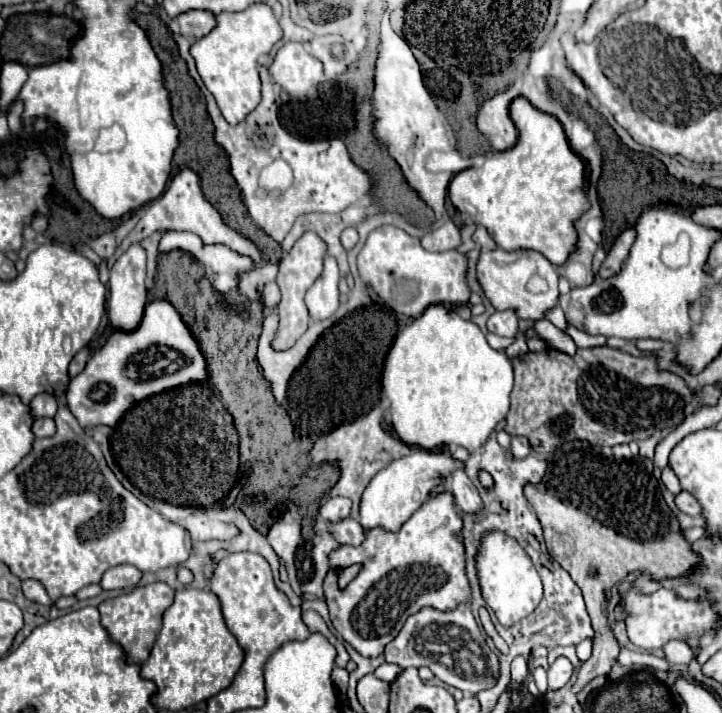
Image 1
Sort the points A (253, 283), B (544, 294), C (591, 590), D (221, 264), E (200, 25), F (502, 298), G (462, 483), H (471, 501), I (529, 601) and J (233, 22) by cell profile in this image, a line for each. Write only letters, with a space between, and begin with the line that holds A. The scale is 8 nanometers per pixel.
A
B F
C
D
E
G H
I
J

